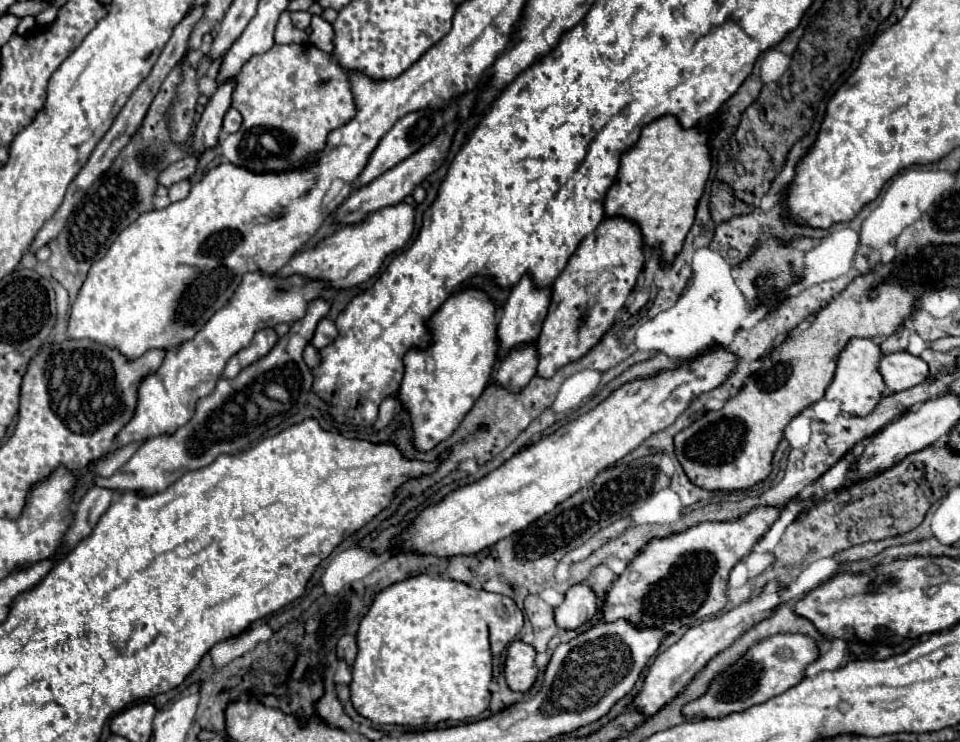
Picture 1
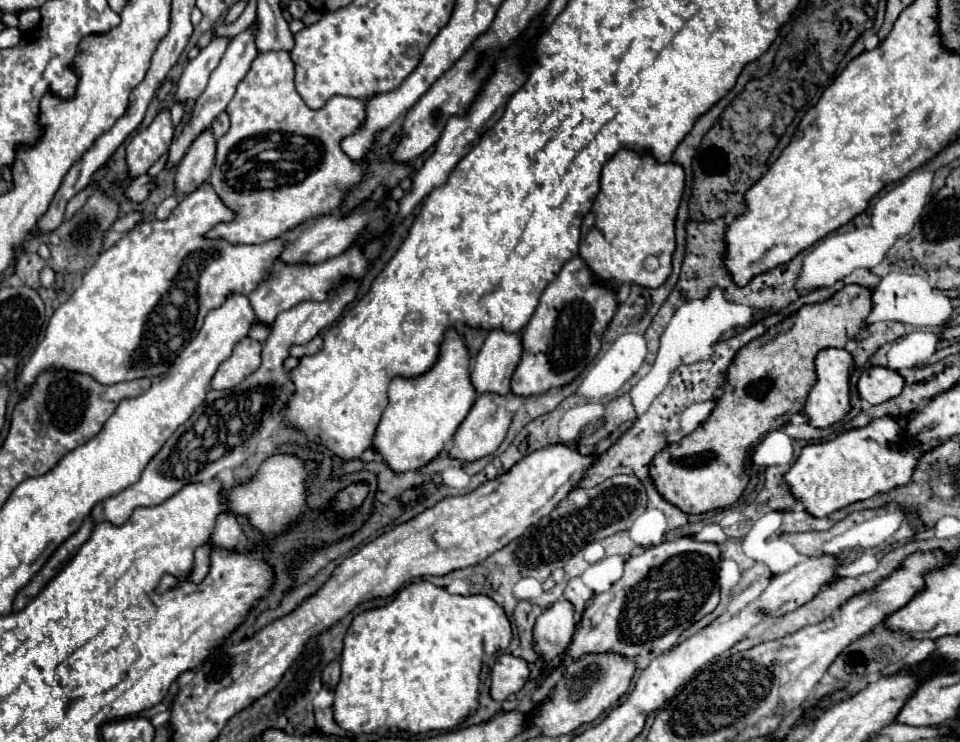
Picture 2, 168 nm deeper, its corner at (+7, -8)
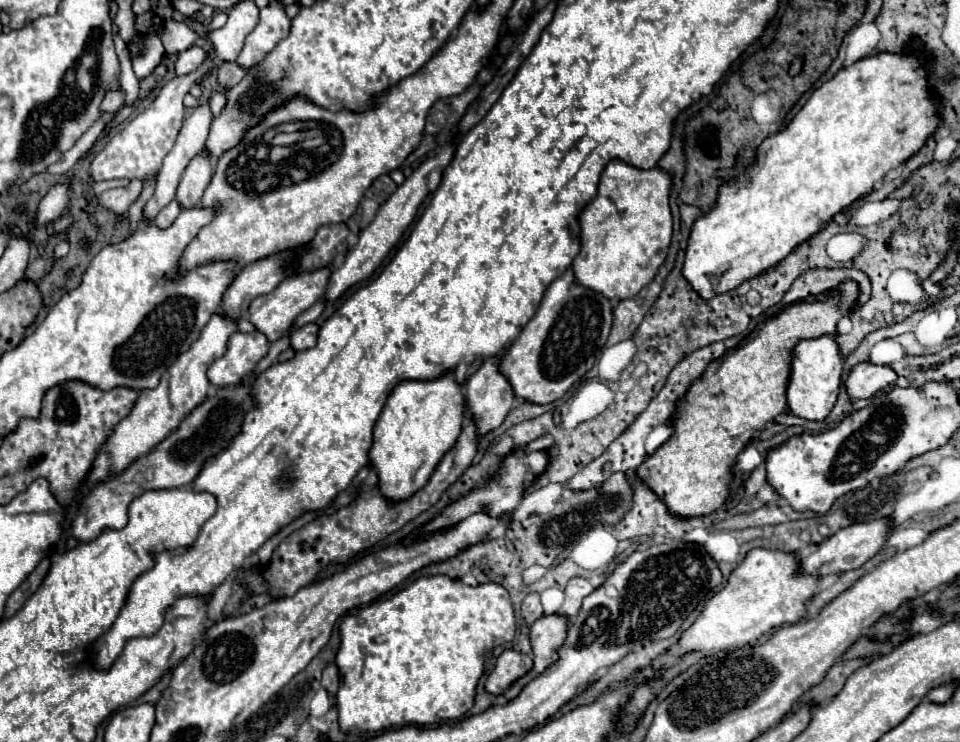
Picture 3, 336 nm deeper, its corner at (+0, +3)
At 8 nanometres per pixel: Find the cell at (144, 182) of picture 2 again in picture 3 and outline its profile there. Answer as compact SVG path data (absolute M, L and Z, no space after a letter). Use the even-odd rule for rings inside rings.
M132 180L130 186L126 188L112 188L112 190L106 190L98 196L98 204L110 212L116 212L116 214L126 214L130 204L140 196L142 192L142 182L140 180Z

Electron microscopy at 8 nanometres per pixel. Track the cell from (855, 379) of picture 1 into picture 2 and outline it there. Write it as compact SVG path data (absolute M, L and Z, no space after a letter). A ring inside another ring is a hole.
M823 349L815 359L815 367L817 367L817 383L809 391L809 399L803 411L809 417L809 425L823 429L841 421L851 411L851 399L849 399L851 381L849 379L851 379L851 371L855 369L855 361L853 361L853 355L845 349Z

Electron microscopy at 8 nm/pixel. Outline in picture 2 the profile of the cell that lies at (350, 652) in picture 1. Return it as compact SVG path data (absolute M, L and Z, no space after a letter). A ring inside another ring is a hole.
M331 661L325 671L323 671L323 685L327 685L329 689L335 689L341 677L341 663L339 661Z

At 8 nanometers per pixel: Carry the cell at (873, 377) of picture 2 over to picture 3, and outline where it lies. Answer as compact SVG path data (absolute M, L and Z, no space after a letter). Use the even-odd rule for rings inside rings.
M862 362L850 370L844 388L850 400L860 400L860 398L872 398L878 390L886 388L894 380L896 380L896 372L890 370L888 366Z

